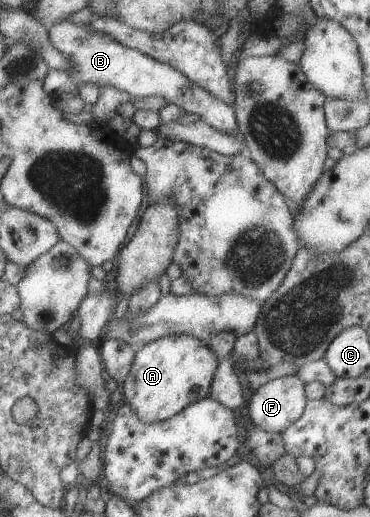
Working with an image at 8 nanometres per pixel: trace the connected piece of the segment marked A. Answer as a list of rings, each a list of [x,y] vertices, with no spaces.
[[[184,334],[151,341],[135,357],[122,401],[130,404],[144,423],[166,421],[185,407],[213,397],[212,384],[219,365],[215,351],[196,336]]]

